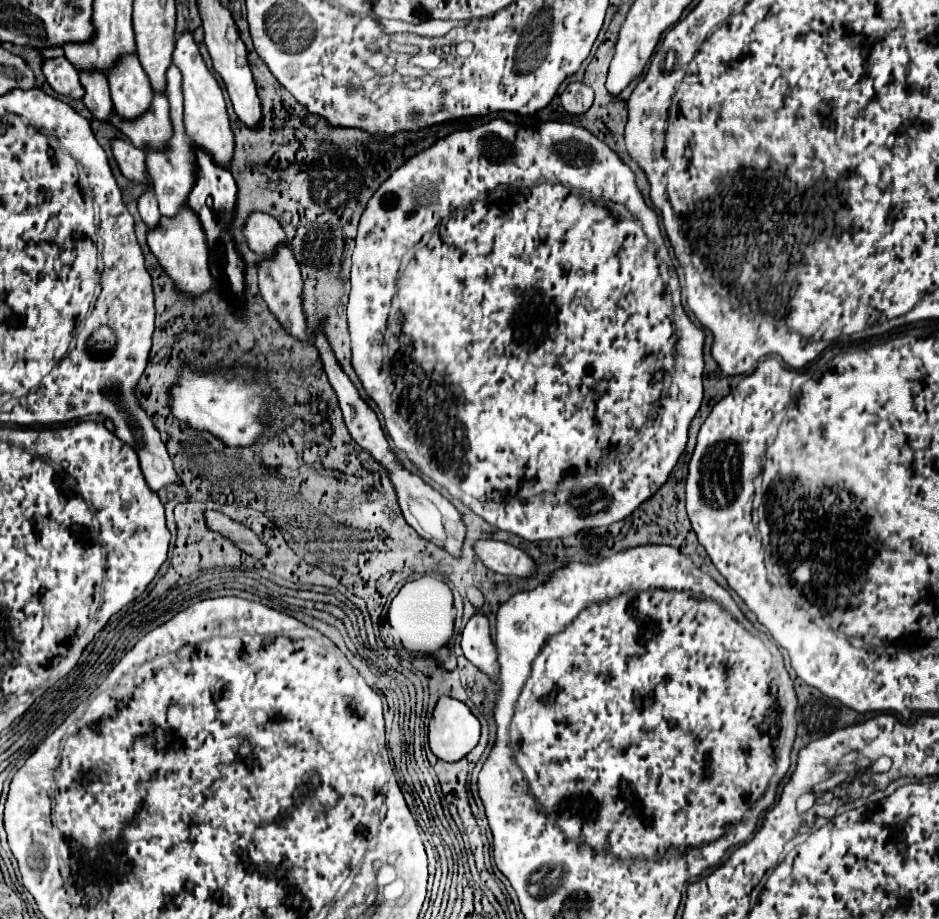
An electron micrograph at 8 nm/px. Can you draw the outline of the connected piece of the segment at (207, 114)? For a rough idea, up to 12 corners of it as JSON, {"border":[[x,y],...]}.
{"border":[[190,32],[172,64],[184,78],[192,144],[228,168],[234,136],[216,78]]}

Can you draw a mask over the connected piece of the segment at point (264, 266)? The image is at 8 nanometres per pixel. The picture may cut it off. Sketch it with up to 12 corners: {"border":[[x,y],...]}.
{"border":[[290,248],[260,260],[260,294],[280,324],[306,340],[302,278]]}

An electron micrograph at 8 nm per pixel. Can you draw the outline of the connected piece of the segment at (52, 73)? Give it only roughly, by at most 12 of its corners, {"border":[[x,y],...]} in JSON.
{"border":[[64,56],[42,60],[56,94],[84,96],[78,72]]}

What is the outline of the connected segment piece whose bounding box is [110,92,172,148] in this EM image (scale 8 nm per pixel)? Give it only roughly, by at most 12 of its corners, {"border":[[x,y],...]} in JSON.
{"border":[[154,92],[152,108],[140,120],[110,122],[136,148],[164,148],[172,136],[168,100]]}

